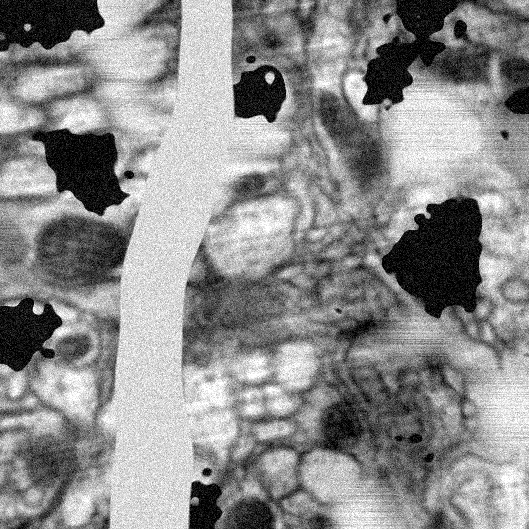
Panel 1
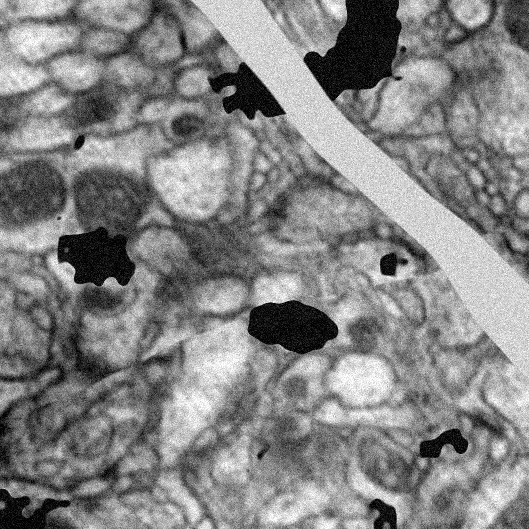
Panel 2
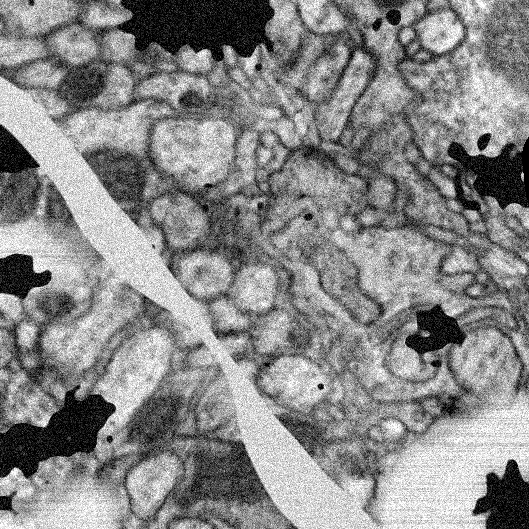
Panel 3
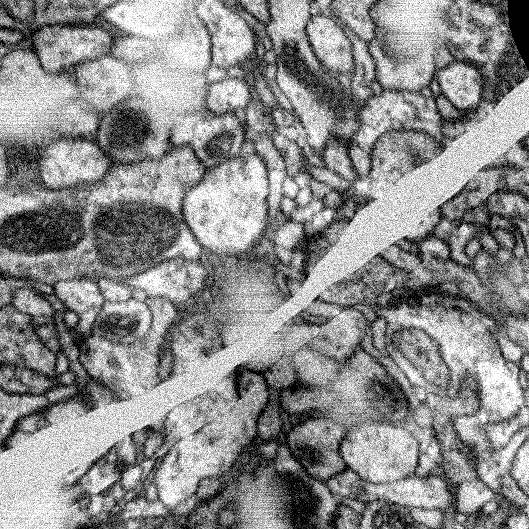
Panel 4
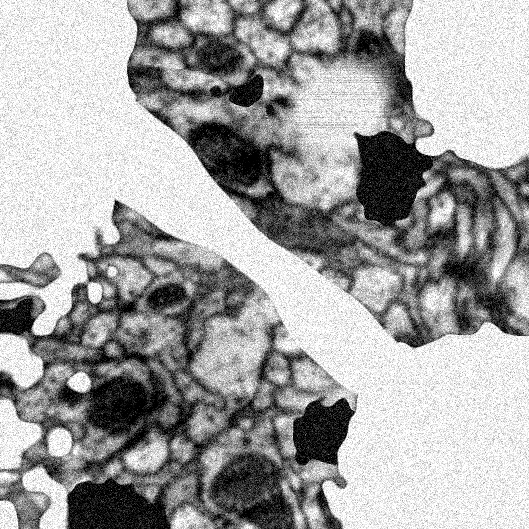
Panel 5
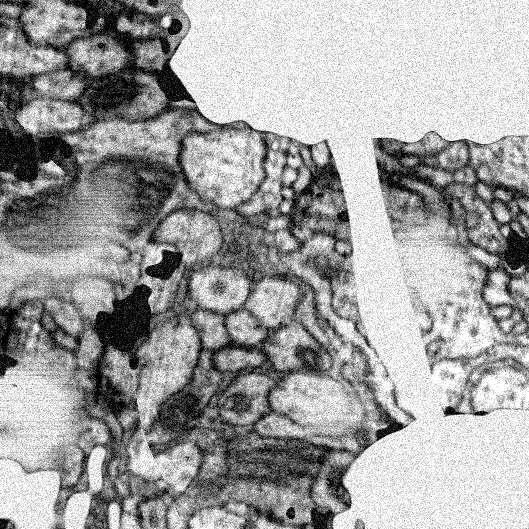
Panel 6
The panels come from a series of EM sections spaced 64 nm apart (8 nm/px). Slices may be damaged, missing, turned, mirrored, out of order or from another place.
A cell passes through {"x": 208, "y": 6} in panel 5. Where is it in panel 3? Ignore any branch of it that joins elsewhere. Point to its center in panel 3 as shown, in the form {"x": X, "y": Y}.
{"x": 73, "y": 47}

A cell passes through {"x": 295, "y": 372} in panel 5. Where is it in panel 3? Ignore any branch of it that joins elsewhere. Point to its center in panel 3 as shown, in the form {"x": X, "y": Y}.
{"x": 225, "y": 314}

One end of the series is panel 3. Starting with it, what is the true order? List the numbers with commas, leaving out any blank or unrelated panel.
3, 6, 2, 4, 1, 5

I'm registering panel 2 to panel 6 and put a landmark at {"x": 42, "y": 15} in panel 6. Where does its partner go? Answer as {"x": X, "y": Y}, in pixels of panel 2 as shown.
{"x": 16, "y": 37}

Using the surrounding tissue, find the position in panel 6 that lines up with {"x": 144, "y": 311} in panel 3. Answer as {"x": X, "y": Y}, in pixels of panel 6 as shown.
{"x": 174, "y": 305}

